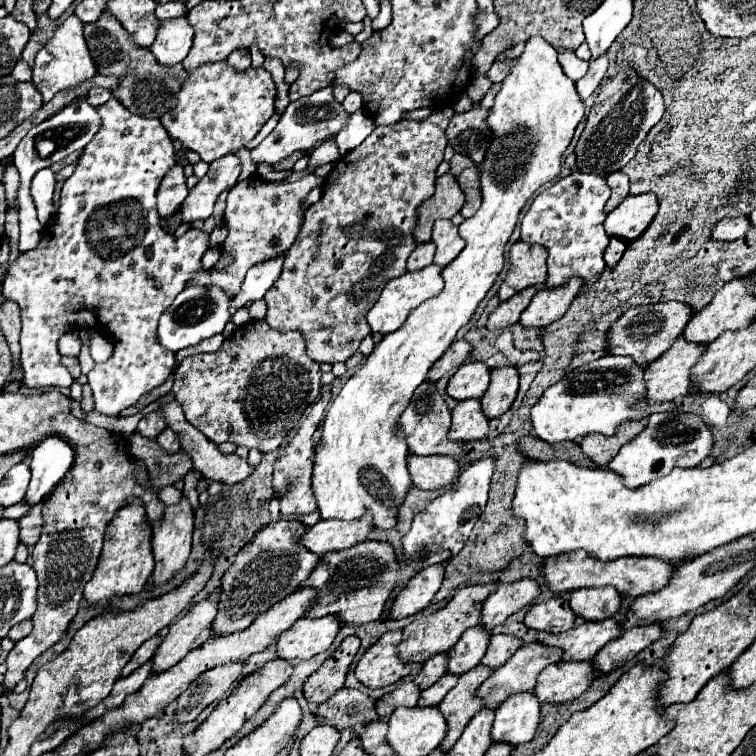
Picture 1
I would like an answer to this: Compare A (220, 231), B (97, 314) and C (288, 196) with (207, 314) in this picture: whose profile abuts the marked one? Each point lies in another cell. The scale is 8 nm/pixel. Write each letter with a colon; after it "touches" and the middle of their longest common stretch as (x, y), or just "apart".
A: apart
B: touches (158, 324)
C: touches (212, 284)

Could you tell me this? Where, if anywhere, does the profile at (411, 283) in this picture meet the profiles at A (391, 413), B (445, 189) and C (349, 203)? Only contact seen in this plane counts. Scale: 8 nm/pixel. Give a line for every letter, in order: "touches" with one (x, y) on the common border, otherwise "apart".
A: touches (420, 303)
B: apart
C: touches (378, 298)

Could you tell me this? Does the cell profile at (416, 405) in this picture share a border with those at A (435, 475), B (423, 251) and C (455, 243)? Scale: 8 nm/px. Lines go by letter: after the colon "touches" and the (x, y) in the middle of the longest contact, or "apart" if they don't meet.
A: touches (435, 454)
B: apart
C: apart

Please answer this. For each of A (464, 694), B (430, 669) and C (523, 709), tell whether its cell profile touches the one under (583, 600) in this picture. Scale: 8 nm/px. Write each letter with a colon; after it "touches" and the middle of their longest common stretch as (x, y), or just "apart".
A: apart
B: apart
C: apart

